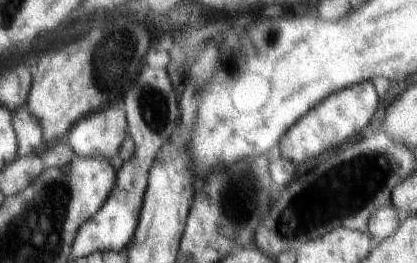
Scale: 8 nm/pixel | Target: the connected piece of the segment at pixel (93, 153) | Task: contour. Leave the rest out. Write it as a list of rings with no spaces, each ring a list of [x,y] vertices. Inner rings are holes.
[[[122,105],[108,106],[78,120],[69,131],[68,145],[76,157],[99,157],[109,161],[119,153],[127,134],[125,110]]]

